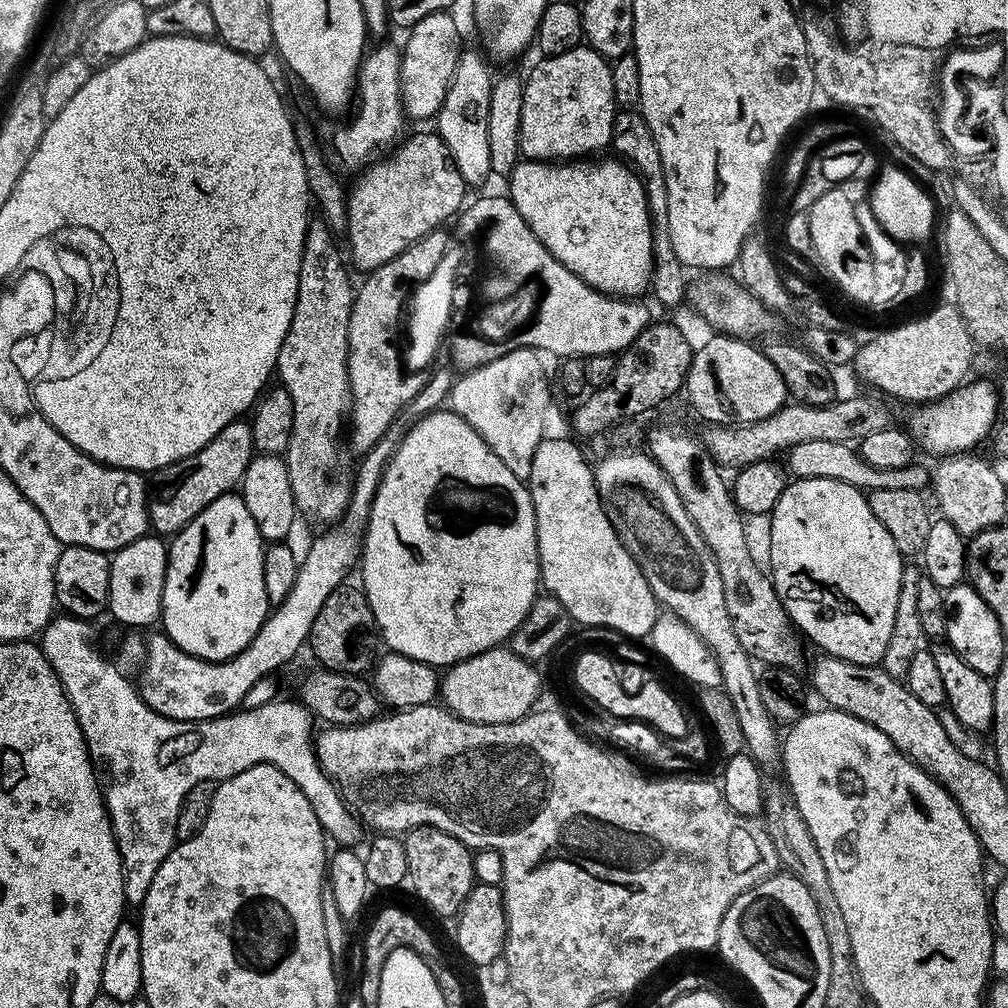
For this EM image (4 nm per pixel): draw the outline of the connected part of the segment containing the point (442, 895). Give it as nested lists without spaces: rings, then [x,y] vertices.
[[[418,826],[403,833],[402,839],[406,846],[406,862],[408,863],[408,880],[416,891],[416,896],[432,912],[440,916],[455,917],[470,894],[472,885],[477,883],[476,871],[472,865],[473,849],[463,844],[458,838],[438,830],[434,826]]]

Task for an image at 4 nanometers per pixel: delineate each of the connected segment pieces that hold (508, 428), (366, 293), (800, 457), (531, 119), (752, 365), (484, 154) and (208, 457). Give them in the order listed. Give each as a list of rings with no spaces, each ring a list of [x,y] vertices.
[[[521,346],[492,360],[490,363],[465,371],[452,385],[450,395],[451,411],[458,413],[468,425],[502,458],[506,470],[518,479],[530,478],[530,466],[534,466],[534,450],[545,439],[544,415],[548,412],[548,380],[544,377],[544,364],[541,353],[531,346]]]
[[[444,230],[426,234],[406,246],[398,258],[390,258],[390,262],[367,273],[363,277],[364,285],[355,289],[348,327],[348,390],[352,444],[357,453],[363,454],[372,449],[374,442],[386,434],[387,427],[425,384],[423,375],[406,371],[401,345],[396,345],[396,335],[401,335],[402,317],[410,293],[434,273],[449,245],[450,239]]]
[[[802,442],[787,449],[788,464],[786,468],[793,477],[806,478],[834,478],[838,482],[846,482],[850,486],[861,490],[920,490],[929,483],[930,472],[919,462],[913,462],[901,468],[879,468],[870,466],[860,457],[859,451],[851,443],[842,442]]]
[[[590,46],[566,50],[566,54],[537,59],[532,73],[524,80],[522,98],[522,122],[520,123],[520,154],[530,160],[567,162],[600,154],[612,143],[614,118],[618,105],[614,98],[611,63]]]
[[[712,334],[704,345],[697,347],[694,352],[694,359],[688,379],[686,381],[686,393],[688,400],[692,403],[692,408],[707,423],[712,426],[735,426],[737,424],[756,424],[759,420],[770,418],[779,408],[784,407],[789,399],[788,387],[784,385],[782,374],[766,358],[766,354],[759,347],[755,348],[755,343],[739,336],[729,336],[727,334]]]
[[[468,48],[461,51],[450,90],[447,91],[443,105],[436,115],[437,135],[446,142],[465,185],[469,187],[484,183],[492,174],[490,146],[487,145],[487,118],[493,79],[487,62],[489,63],[482,52],[480,54]]]
[[[247,419],[231,420],[200,452],[190,454],[165,468],[157,468],[151,473],[148,485],[148,522],[153,533],[168,538],[182,531],[186,525],[214,498],[229,495],[239,485],[240,479],[246,474],[246,466],[256,452],[252,425]]]

